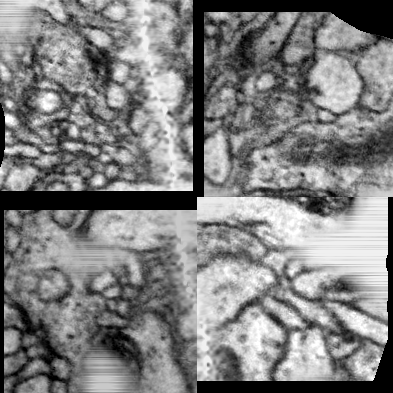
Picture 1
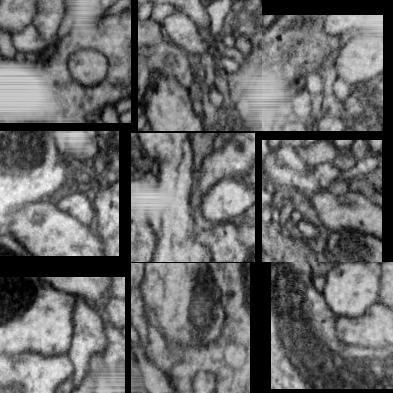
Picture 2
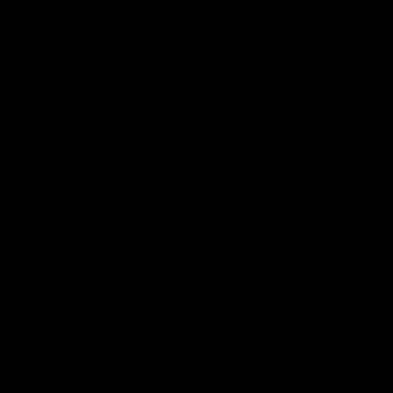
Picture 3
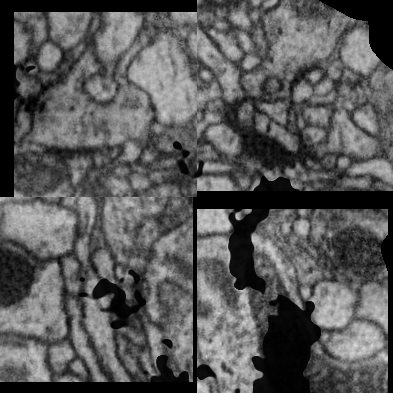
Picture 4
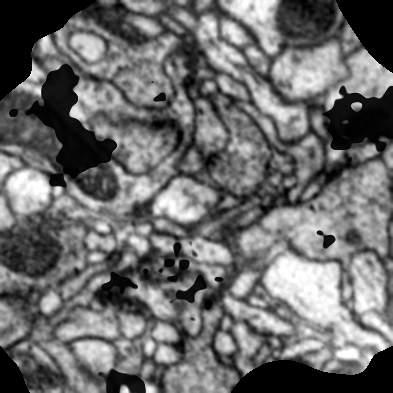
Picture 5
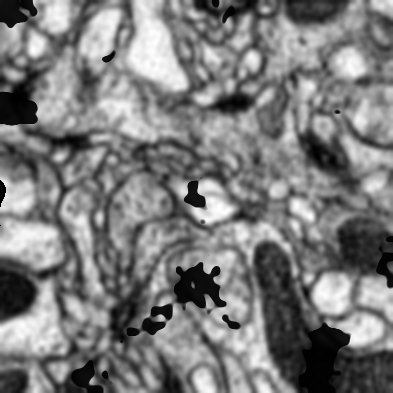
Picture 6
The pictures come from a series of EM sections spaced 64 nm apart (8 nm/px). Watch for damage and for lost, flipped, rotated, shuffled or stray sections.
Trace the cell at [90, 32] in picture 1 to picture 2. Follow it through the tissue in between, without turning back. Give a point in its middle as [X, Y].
[315, 84]

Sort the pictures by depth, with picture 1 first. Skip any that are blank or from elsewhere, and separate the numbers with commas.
1, 2, 4, 5, 6

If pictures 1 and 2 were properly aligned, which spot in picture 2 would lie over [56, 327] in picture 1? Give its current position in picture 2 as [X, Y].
[50, 79]

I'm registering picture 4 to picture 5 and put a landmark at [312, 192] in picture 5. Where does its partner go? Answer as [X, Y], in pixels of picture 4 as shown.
[112, 149]

